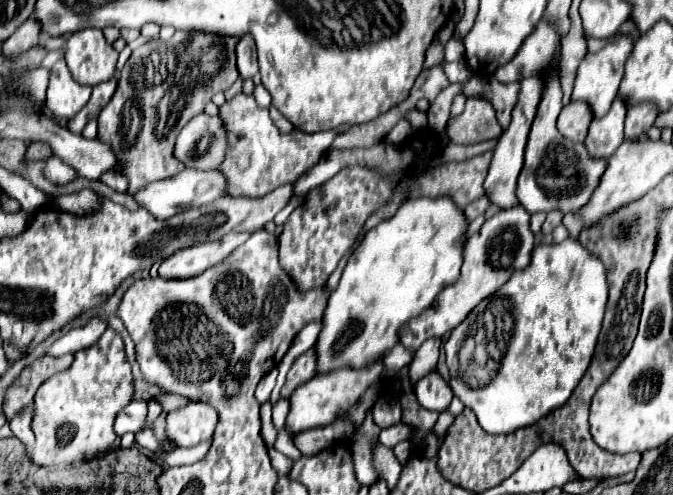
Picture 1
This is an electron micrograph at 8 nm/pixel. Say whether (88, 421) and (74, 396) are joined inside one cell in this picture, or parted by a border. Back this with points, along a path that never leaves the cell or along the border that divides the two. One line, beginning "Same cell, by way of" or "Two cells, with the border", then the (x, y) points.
Same cell, by way of (80, 409)

